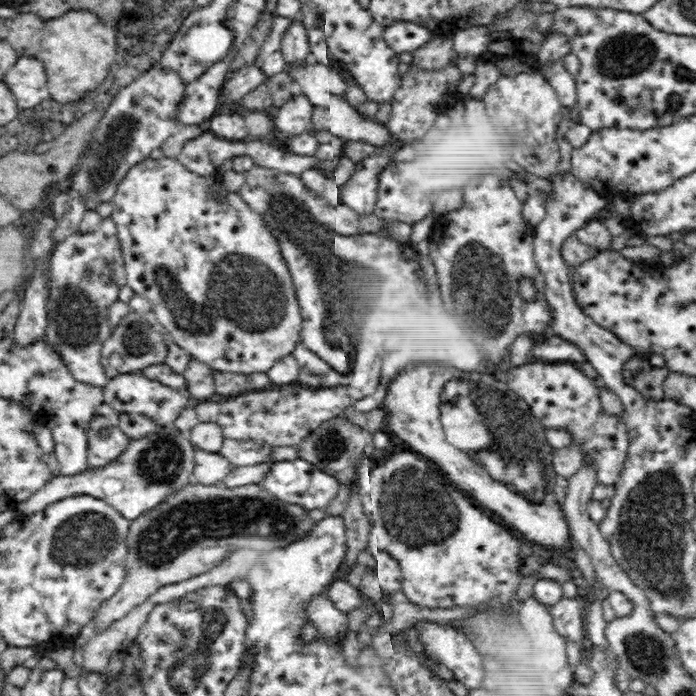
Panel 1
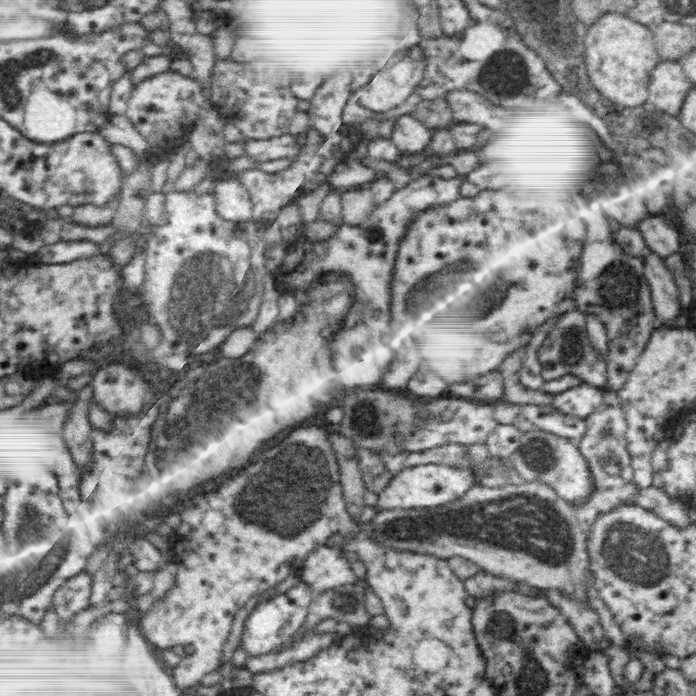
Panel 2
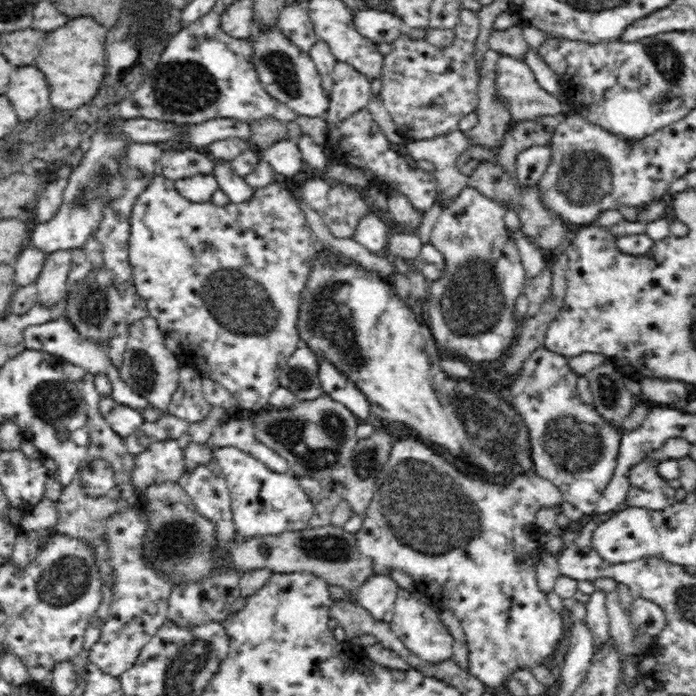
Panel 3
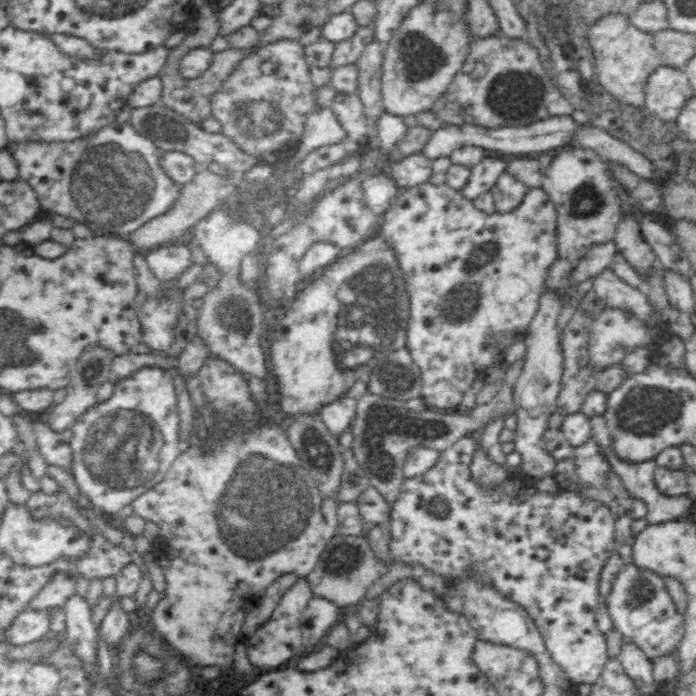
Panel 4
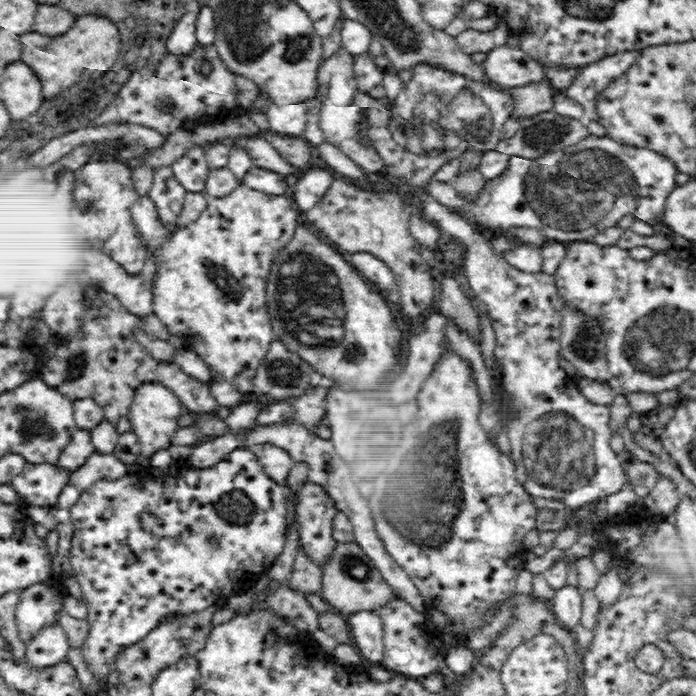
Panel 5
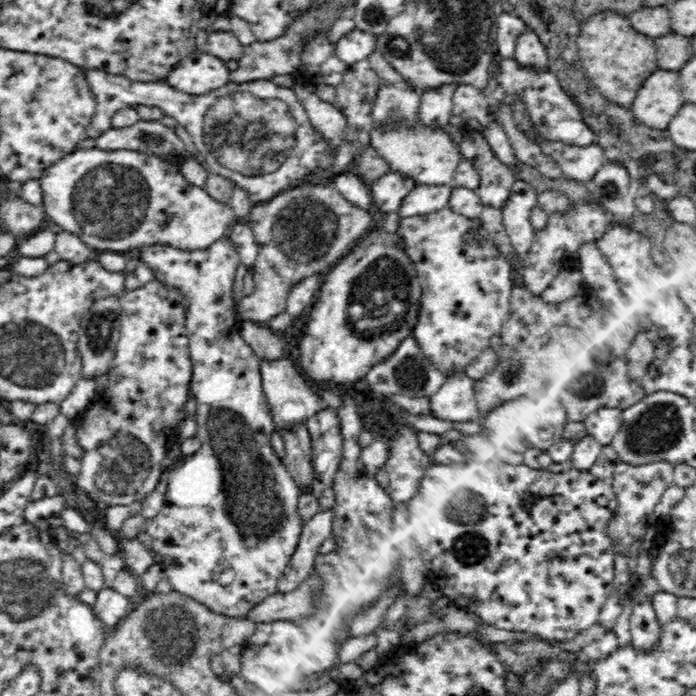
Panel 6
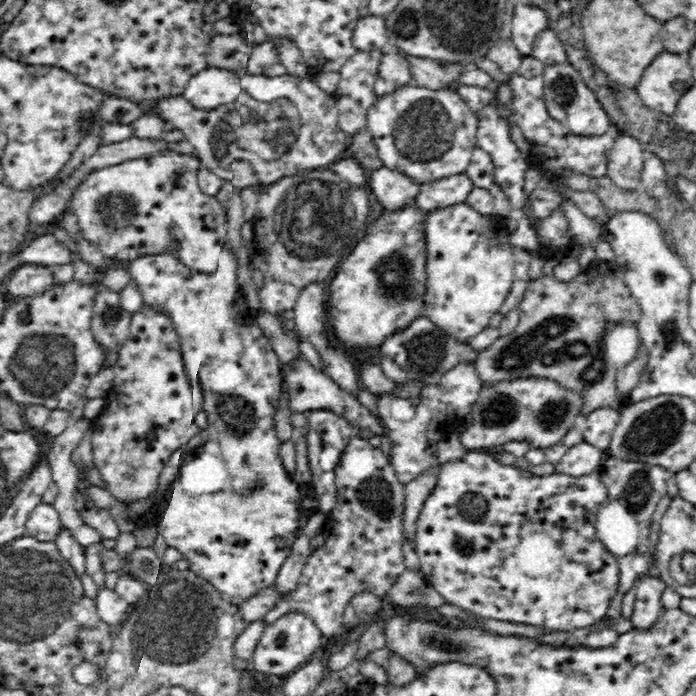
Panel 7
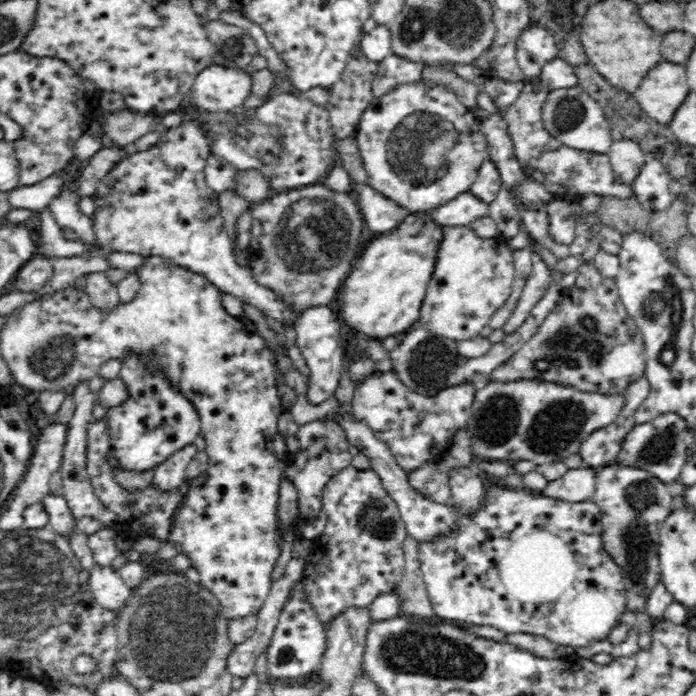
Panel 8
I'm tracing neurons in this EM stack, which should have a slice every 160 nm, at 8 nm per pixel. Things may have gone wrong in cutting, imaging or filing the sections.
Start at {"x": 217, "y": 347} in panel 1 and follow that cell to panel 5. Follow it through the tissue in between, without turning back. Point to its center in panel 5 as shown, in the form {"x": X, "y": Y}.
{"x": 209, "y": 285}

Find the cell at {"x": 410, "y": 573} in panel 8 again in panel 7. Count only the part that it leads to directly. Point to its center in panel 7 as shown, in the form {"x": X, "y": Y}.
{"x": 411, "y": 590}

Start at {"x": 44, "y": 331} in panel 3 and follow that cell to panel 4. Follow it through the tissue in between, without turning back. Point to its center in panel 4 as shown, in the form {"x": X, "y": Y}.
{"x": 615, "y": 333}

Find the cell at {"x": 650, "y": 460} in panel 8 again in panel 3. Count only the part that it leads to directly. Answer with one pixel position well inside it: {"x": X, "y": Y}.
{"x": 30, "y": 389}

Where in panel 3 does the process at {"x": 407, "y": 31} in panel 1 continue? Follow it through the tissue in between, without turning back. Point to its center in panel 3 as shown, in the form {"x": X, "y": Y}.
{"x": 379, "y": 27}

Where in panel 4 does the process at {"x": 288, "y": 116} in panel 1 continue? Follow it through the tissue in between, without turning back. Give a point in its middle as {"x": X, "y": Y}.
{"x": 415, "y": 170}

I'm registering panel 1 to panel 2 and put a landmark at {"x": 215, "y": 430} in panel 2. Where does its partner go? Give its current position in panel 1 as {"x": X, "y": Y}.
{"x": 484, "y": 446}

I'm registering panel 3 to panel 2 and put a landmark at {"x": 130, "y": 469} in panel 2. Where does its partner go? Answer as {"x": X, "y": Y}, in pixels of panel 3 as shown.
{"x": 566, "y": 475}

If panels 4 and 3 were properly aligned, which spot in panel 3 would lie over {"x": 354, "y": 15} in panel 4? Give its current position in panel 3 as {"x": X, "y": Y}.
{"x": 341, "y": 15}

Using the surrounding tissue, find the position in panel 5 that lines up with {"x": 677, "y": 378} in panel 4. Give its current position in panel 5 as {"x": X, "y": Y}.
{"x": 7, "y": 375}

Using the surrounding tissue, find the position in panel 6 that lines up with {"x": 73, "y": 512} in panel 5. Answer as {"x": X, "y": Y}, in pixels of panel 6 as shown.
{"x": 617, "y": 510}

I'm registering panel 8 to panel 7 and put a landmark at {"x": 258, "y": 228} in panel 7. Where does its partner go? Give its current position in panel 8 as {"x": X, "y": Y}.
{"x": 256, "y": 239}

